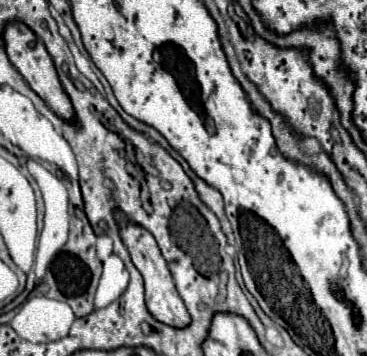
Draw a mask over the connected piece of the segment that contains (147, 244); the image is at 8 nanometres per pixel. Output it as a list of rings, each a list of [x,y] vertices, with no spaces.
[[[116,215],[116,219],[120,221],[120,233],[122,233],[122,241],[124,245],[128,247],[130,251],[130,257],[132,257],[132,263],[136,265],[136,269],[140,271],[140,275],[144,277],[144,295],[146,295],[146,307],[148,311],[152,313],[152,317],[164,325],[170,325],[170,327],[176,327],[176,329],[184,329],[188,327],[190,323],[190,315],[186,311],[186,305],[182,303],[176,287],[174,287],[174,281],[172,281],[172,275],[170,275],[170,269],[154,241],[154,237],[146,231],[146,229],[140,229],[138,225],[132,225],[130,221],[122,221],[120,215]]]

